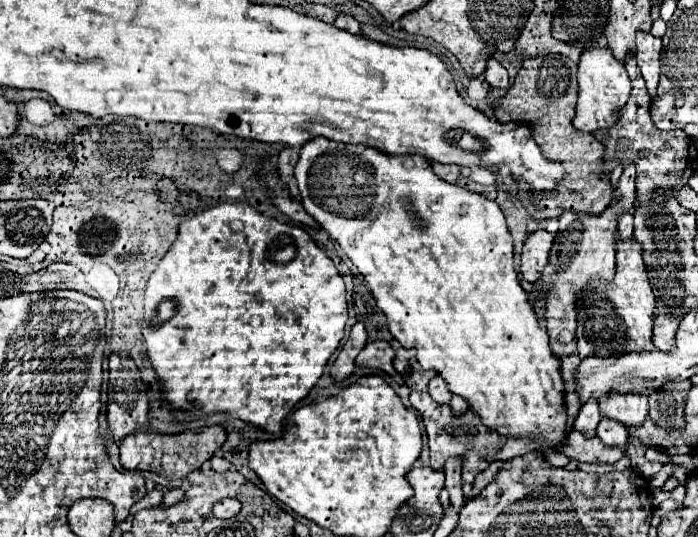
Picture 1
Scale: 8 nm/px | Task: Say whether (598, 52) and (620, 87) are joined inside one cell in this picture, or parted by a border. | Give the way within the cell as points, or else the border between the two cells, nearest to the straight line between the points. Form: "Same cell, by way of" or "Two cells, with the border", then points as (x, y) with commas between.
Same cell, by way of (606, 69)

